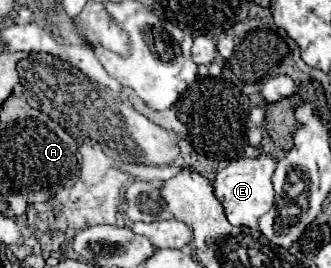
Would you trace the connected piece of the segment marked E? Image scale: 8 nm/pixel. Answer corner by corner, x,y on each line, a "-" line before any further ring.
260,153
258,157
240,157
230,161
226,167
218,169
212,179
212,189
216,199
222,203
226,219
232,225
258,227
258,219
268,213
274,205
274,189
272,175
276,171
276,157
272,153

